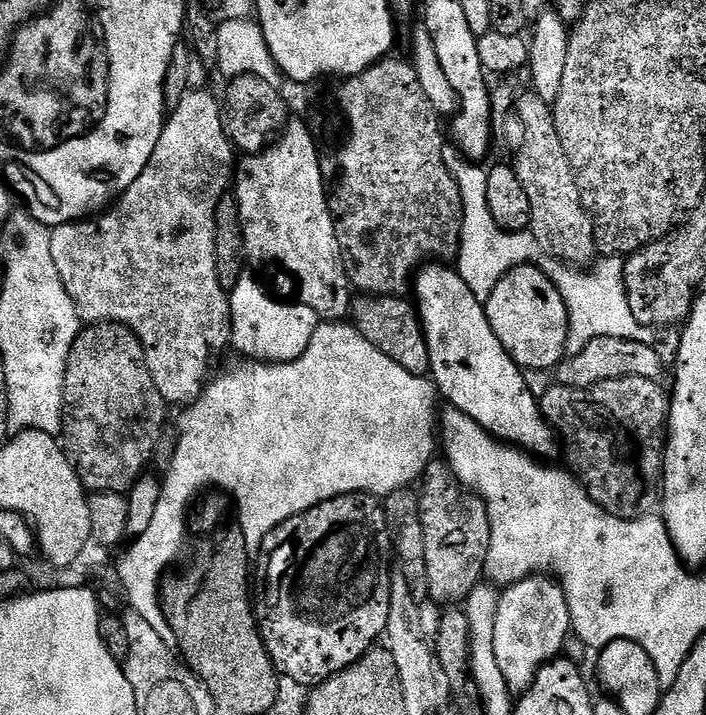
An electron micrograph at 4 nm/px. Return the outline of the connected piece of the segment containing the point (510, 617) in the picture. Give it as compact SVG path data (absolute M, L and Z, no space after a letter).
M533 574L516 584L509 584L499 597L498 614L494 618L494 658L498 658L498 670L502 670L509 692L523 694L541 666L561 655L563 643L572 632L572 619L563 590L548 574Z

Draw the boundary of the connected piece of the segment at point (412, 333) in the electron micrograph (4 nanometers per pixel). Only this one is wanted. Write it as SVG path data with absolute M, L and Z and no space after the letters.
M361 295L351 305L350 320L362 334L362 338L366 338L366 342L373 344L382 354L386 354L386 358L398 362L398 366L402 366L402 370L410 370L410 374L415 376L427 377L430 372L428 367L428 342L424 338L424 329L420 326L420 317L417 309L411 303L408 305L406 301L407 299L399 296Z

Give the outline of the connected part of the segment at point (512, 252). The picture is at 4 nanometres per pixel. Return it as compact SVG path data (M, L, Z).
M455 147L444 149L444 161L448 172L456 179L456 185L462 198L464 218L460 221L460 251L458 253L458 271L472 293L482 302L498 286L498 282L510 269L519 264L531 264L541 259L540 244L532 237L531 231L506 232L498 228L490 210L486 206L487 171L472 162L465 162Z

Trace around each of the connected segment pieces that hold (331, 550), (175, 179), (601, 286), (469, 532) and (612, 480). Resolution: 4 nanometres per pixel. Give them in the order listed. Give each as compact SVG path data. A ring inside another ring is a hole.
M351 492L350 494L346 494L345 496L335 496L334 498L330 498L326 502L322 502L318 506L314 506L310 510L306 510L302 514L298 514L294 518L290 518L286 522L282 522L276 527L266 539L264 539L264 543L260 545L258 552L259 555L262 554L264 556L268 556L268 565L264 568L264 585L260 588L260 601L258 599L254 604L254 611L256 622L259 627L259 633L261 636L261 641L264 644L265 650L268 652L269 658L272 660L273 666L276 668L277 673L286 681L293 680L296 684L308 684L307 686L315 686L320 683L322 680L328 680L329 677L334 674L341 672L342 670L348 668L354 662L358 661L371 649L379 640L376 640L385 635L388 631L388 615L390 614L390 606L392 605L392 576L390 575L390 571L388 572L388 564L384 561L384 546L386 550L386 536L385 536L385 524L384 524L384 509L382 507L381 501L377 499L377 497L367 493L367 492Z
M185 91L180 103L175 105L176 112L167 117L163 134L158 138L158 146L150 158L150 162L142 170L142 174L133 182L125 192L121 192L118 199L99 217L97 224L92 222L73 222L70 224L58 224L51 229L50 258L54 260L54 270L58 270L58 278L62 280L62 286L66 294L72 299L72 305L76 308L76 314L85 325L111 324L121 328L127 328L135 334L140 341L142 359L145 368L148 369L150 378L154 382L159 399L165 405L180 404L187 406L193 400L199 398L204 391L205 381L209 379L208 367L212 364L212 351L227 345L230 340L230 321L232 319L232 305L230 296L223 285L220 284L218 274L218 247L216 245L217 231L214 222L215 207L218 206L220 196L227 193L230 181L234 176L234 149L224 134L224 118L221 109L208 96L200 92Z
M551 258L545 259L544 273L554 282L566 302L568 311L568 347L569 353L580 352L595 336L609 336L633 340L643 344L652 344L653 329L646 328L628 314L628 299L624 289L624 269L617 264L597 263L591 270L581 270Z
M433 462L429 464L428 467L424 469L418 481L418 487L420 487L420 490L418 489L420 520L425 540L425 554L422 557L422 563L424 563L424 576L428 579L428 592L438 603L444 604L443 606L455 605L457 603L455 600L460 600L460 602L467 601L468 595L472 593L473 589L475 589L477 584L481 581L482 565L488 558L488 535L490 534L492 527L488 521L488 512L484 509L484 501L481 500L479 496L465 490L460 481L449 472L448 465L444 462Z
M618 378L598 382L589 388L555 386L539 393L540 412L562 445L562 456L564 452L568 459L567 467L584 487L589 498L614 518L637 519L644 491L648 488L647 480L652 476L648 468L655 464L657 467L658 458L663 457L662 426L668 422L670 396L665 385L664 388L662 385L660 380L650 378Z

